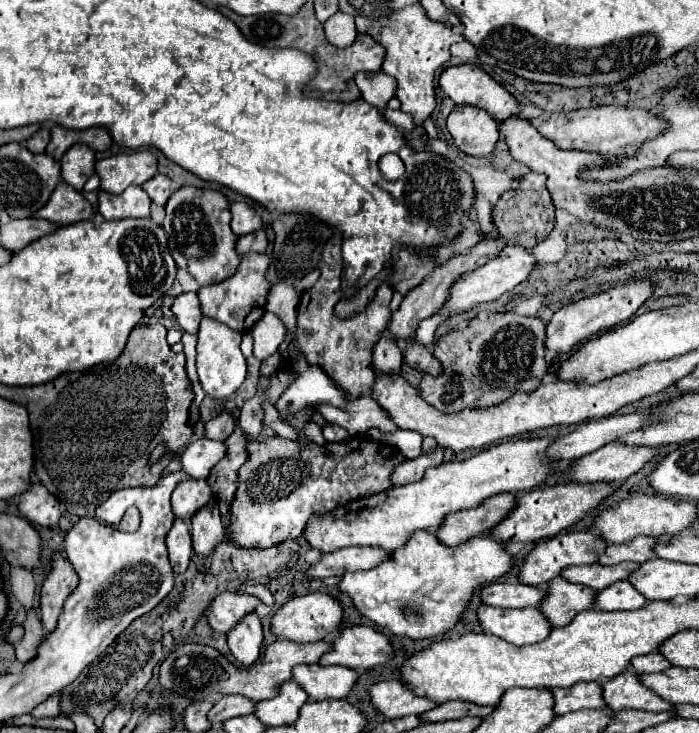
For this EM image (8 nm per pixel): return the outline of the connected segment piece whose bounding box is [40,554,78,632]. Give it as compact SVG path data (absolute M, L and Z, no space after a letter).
M64 554L54 556L52 570L48 572L40 594L40 612L42 612L42 624L46 630L52 632L56 628L62 606L66 598L72 594L72 588L76 586L78 586L78 576L72 564L68 564Z

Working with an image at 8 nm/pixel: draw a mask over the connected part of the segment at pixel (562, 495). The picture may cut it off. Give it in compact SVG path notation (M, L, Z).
M564 482L554 486L540 486L518 496L518 504L492 532L490 536L500 542L536 542L542 538L552 538L560 530L566 530L580 522L590 510L594 510L602 500L606 500L616 486L610 482Z

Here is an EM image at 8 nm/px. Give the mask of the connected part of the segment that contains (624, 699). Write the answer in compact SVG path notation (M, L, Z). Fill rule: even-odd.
M628 670L616 676L616 680L602 682L604 688L604 700L608 708L614 712L624 708L636 708L636 710L648 710L648 712L666 712L672 710L674 704L660 698L656 692L646 688L636 672Z

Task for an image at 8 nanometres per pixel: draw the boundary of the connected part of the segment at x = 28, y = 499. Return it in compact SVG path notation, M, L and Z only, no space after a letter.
M32 484L32 488L20 496L18 510L32 524L46 528L56 528L60 520L60 502L42 484Z

